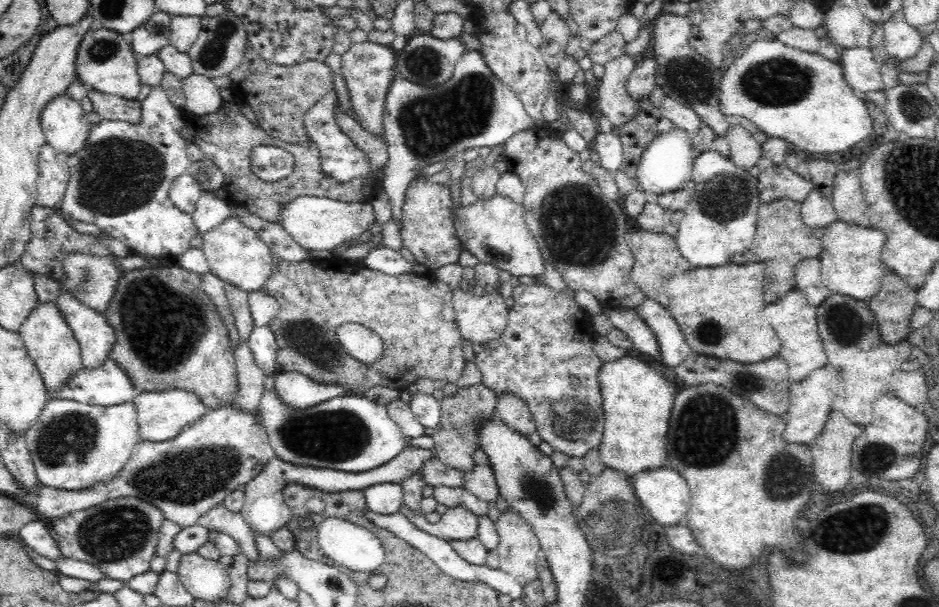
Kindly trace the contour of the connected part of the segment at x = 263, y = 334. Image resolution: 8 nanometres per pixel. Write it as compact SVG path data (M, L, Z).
M268 325L260 328L254 327L246 342L253 355L256 367L265 376L274 376L276 374L275 365L278 346L274 333Z

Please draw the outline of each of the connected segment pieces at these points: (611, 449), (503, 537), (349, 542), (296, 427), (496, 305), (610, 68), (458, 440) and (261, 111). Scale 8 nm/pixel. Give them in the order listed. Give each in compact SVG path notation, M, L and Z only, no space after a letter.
M626 355L614 362L602 363L597 377L605 420L601 441L596 447L600 462L627 476L660 468L666 458L668 412L674 392L658 388L668 388L670 384L662 382L664 378L648 364Z
M509 507L500 512L494 523L498 533L496 550L499 554L499 569L513 576L522 586L538 579L537 552L541 550L541 545L528 521Z
M324 518L316 530L316 538L331 563L340 568L346 567L354 572L372 572L385 561L382 541L371 530L343 518Z
M264 392L259 403L263 424L276 456L288 463L346 473L367 472L395 460L410 442L388 415L387 406L362 396L341 395L306 410L287 408L276 392Z
M458 263L446 264L434 271L434 276L450 287L452 292L453 307L457 314L457 323L460 326L461 337L470 340L472 343L487 344L488 342L500 337L505 332L508 322L509 309L504 304L500 294L485 294L481 292L481 286L477 290L463 290L460 288L462 280L462 269Z
M623 50L620 56L603 66L603 76L597 80L596 104L613 126L619 127L638 112L639 102L634 100L624 87L624 82L630 78L638 63L636 56L630 56Z
M478 382L473 386L458 389L453 396L443 398L440 422L433 428L434 434L431 437L435 442L436 456L444 465L454 468L462 474L473 470L475 463L472 455L478 448L476 424L478 424L478 420L495 414L496 397L492 390L484 386L483 382Z
M249 43L241 63L229 77L235 102L250 106L259 120L259 126L269 136L290 144L310 141L304 127L304 115L334 88L332 71L323 62L309 60L292 66L280 66L260 56Z

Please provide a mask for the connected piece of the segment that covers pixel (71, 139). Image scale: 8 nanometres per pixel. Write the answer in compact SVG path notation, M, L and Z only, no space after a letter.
M67 92L52 96L52 100L44 104L44 108L40 110L40 126L46 143L66 155L74 154L80 148L84 148L91 128L87 113L84 112L80 101L74 100Z

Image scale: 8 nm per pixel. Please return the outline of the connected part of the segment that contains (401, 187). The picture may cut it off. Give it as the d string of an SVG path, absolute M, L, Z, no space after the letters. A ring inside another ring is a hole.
M479 50L464 51L456 63L450 80L439 87L424 88L400 77L396 72L385 100L385 111L382 122L383 136L389 150L389 159L383 170L383 188L392 205L392 212L397 223L402 224L402 206L406 191L412 180L418 178L416 172L434 162L445 163L450 156L462 154L467 148L493 147L505 144L520 131L532 127L532 119L524 110L522 101L488 68Z

